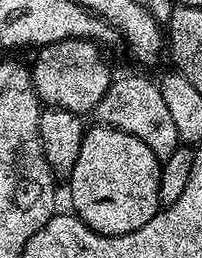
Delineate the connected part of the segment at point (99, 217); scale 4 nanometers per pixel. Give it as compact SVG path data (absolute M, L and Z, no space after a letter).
M102 126L88 127L83 134L81 154L77 154L77 166L73 166L69 177L71 183L71 204L74 215L84 220L94 232L103 236L120 236L133 230L141 230L149 218L160 211L159 202L159 169L160 160L155 157L153 150L145 146L133 134L125 134L116 128Z

